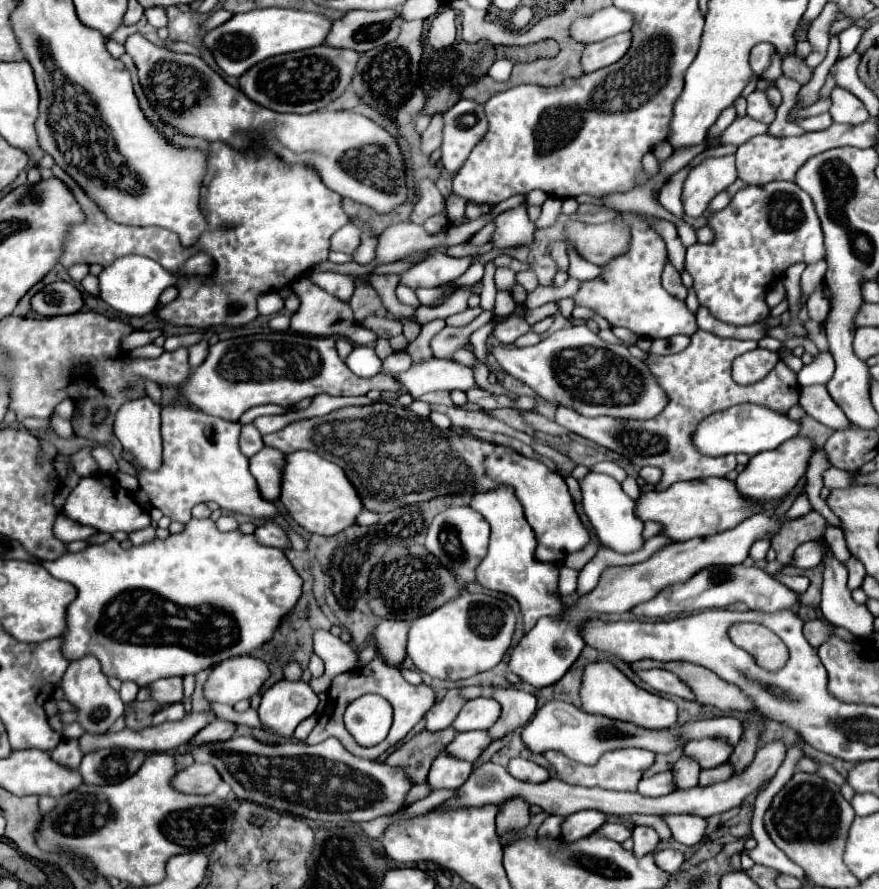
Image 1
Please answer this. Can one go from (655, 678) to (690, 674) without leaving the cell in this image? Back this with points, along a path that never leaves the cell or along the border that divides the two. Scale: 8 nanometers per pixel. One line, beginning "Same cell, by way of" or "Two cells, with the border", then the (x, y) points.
Two cells, with the border (637, 673), (641, 670), (650, 669), (671, 671), (684, 681), (686, 685), (690, 686), (690, 689), (697, 695), (697, 702)

